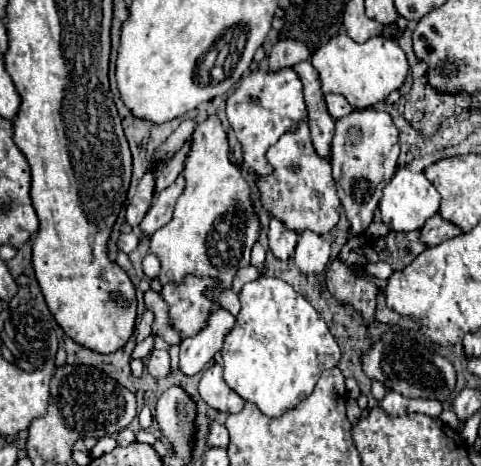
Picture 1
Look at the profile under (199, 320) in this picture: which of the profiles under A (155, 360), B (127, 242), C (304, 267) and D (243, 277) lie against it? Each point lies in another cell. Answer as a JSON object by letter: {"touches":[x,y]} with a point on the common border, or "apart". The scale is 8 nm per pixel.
{"A":"apart","B":"apart","C":"apart","D":"apart"}

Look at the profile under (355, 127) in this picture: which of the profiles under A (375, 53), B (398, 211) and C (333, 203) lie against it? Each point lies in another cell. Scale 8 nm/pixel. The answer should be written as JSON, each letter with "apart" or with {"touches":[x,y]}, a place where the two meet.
{"A":{"touches":[365,108]},"B":{"touches":[384,186]},"C":{"touches":[335,185]}}

